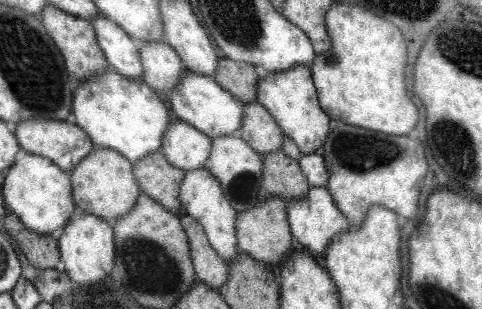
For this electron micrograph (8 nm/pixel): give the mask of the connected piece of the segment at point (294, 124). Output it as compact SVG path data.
M294 65L294 68L280 73L267 73L258 79L257 100L273 116L274 121L284 134L292 139L302 155L312 154L325 144L328 134L328 115L323 110L317 88L313 84L312 74L306 65Z

